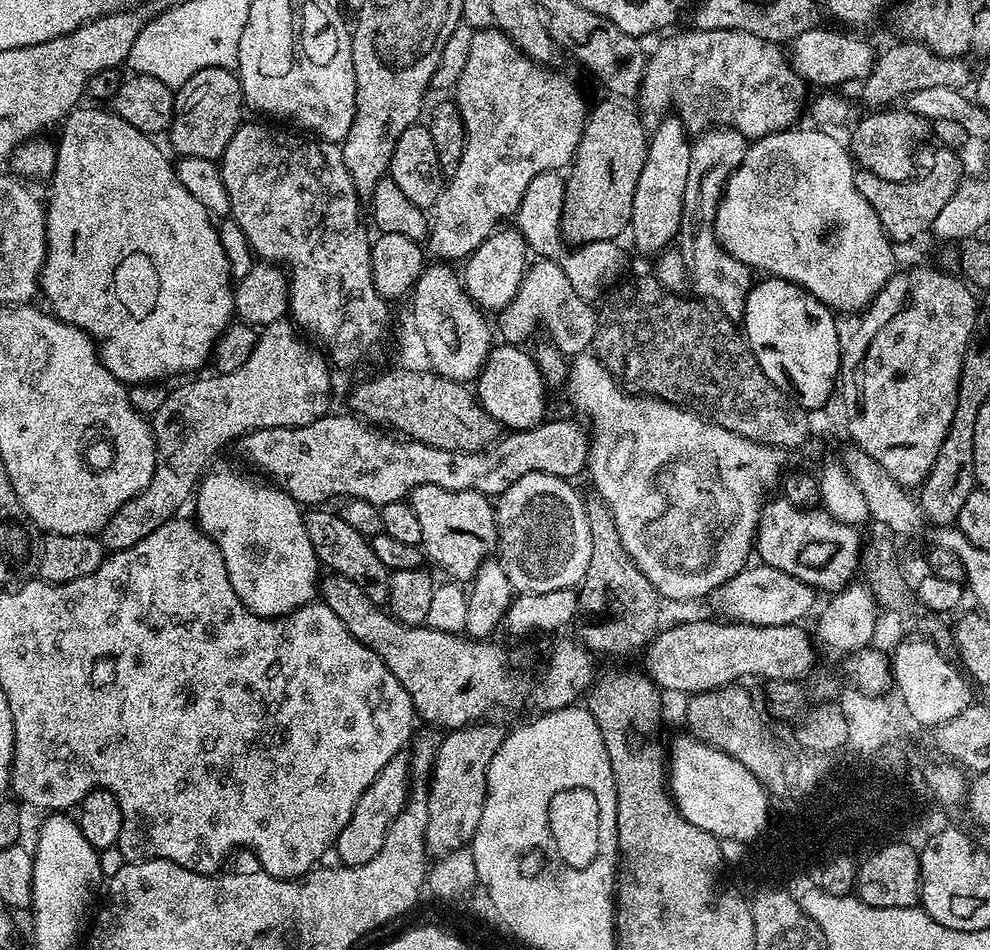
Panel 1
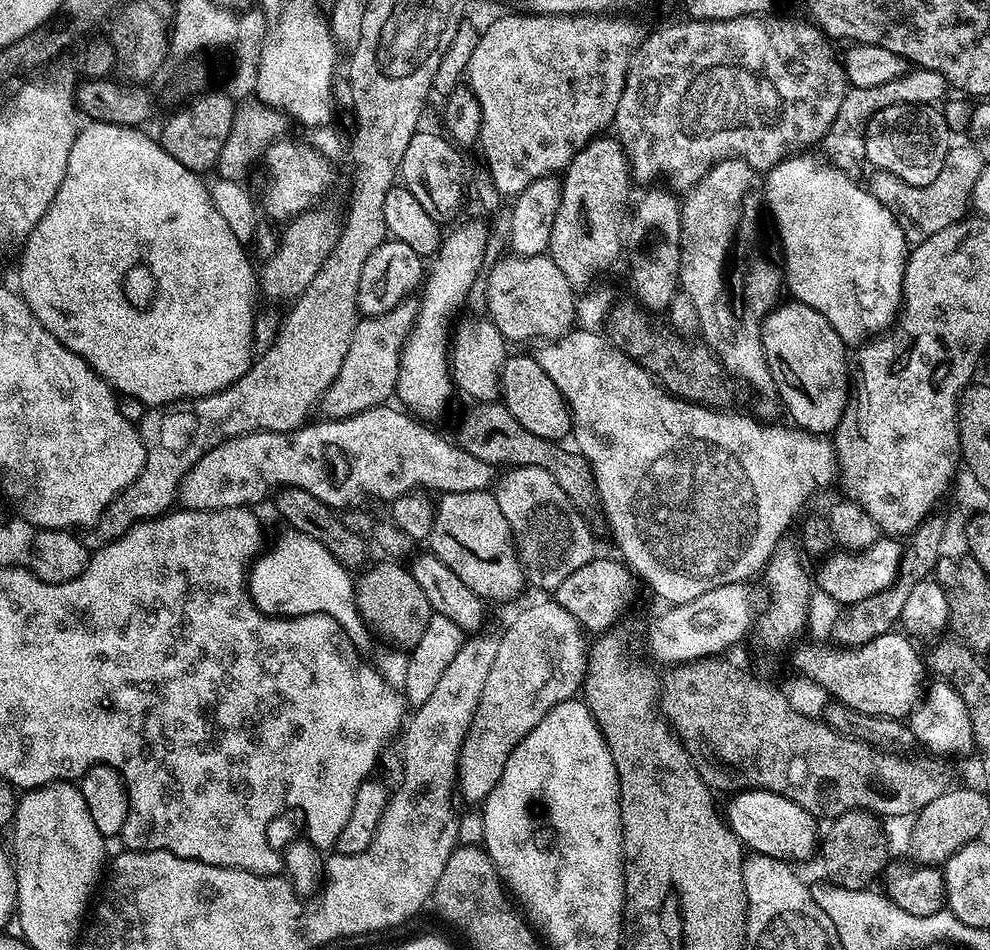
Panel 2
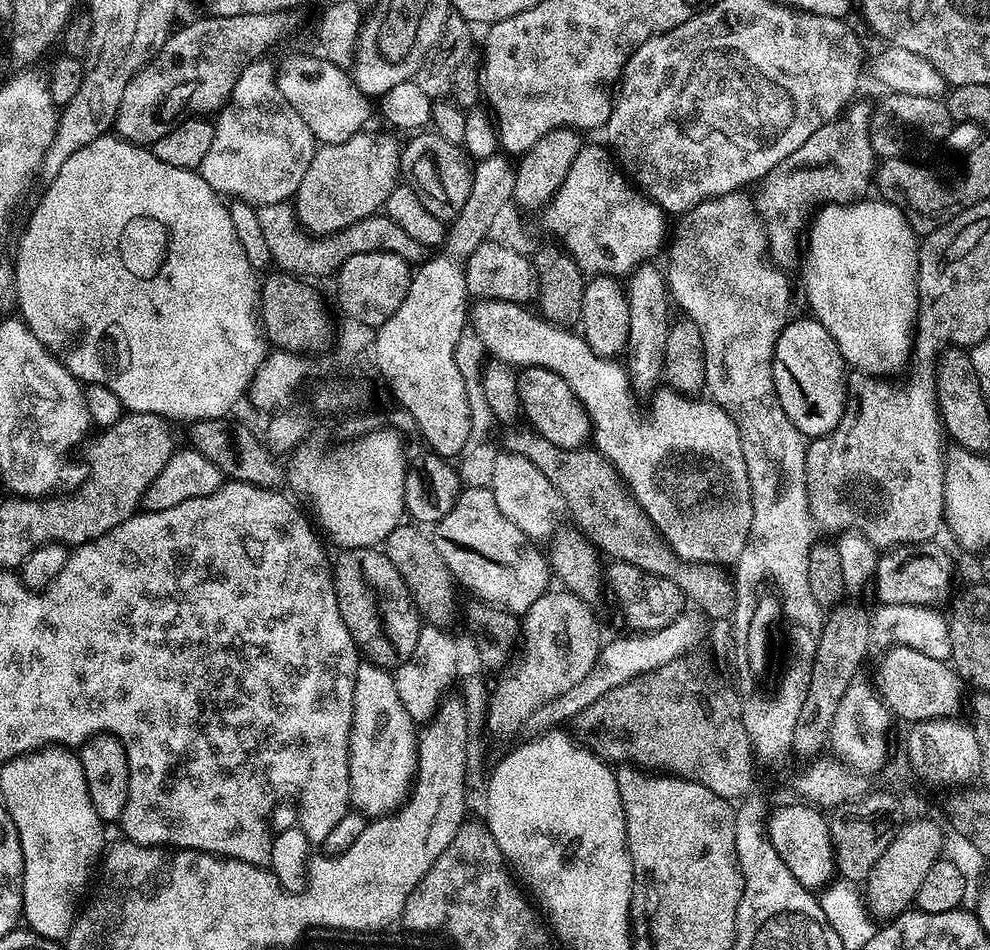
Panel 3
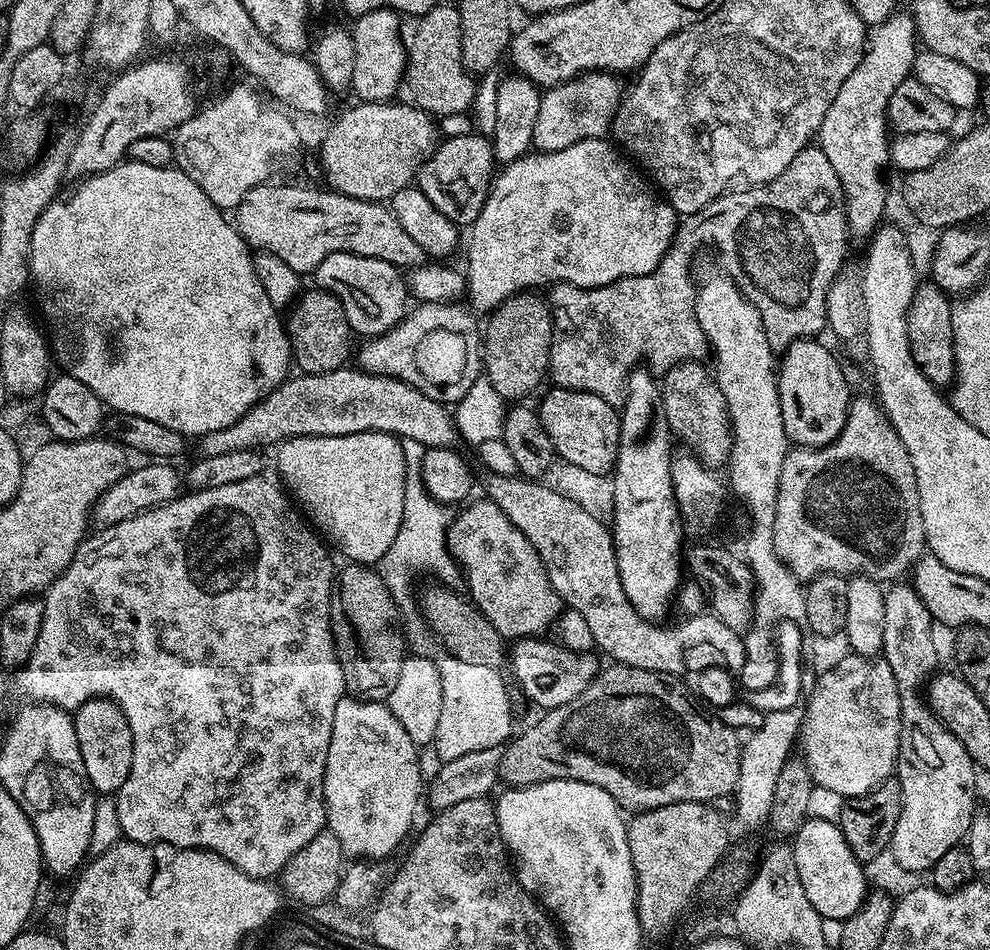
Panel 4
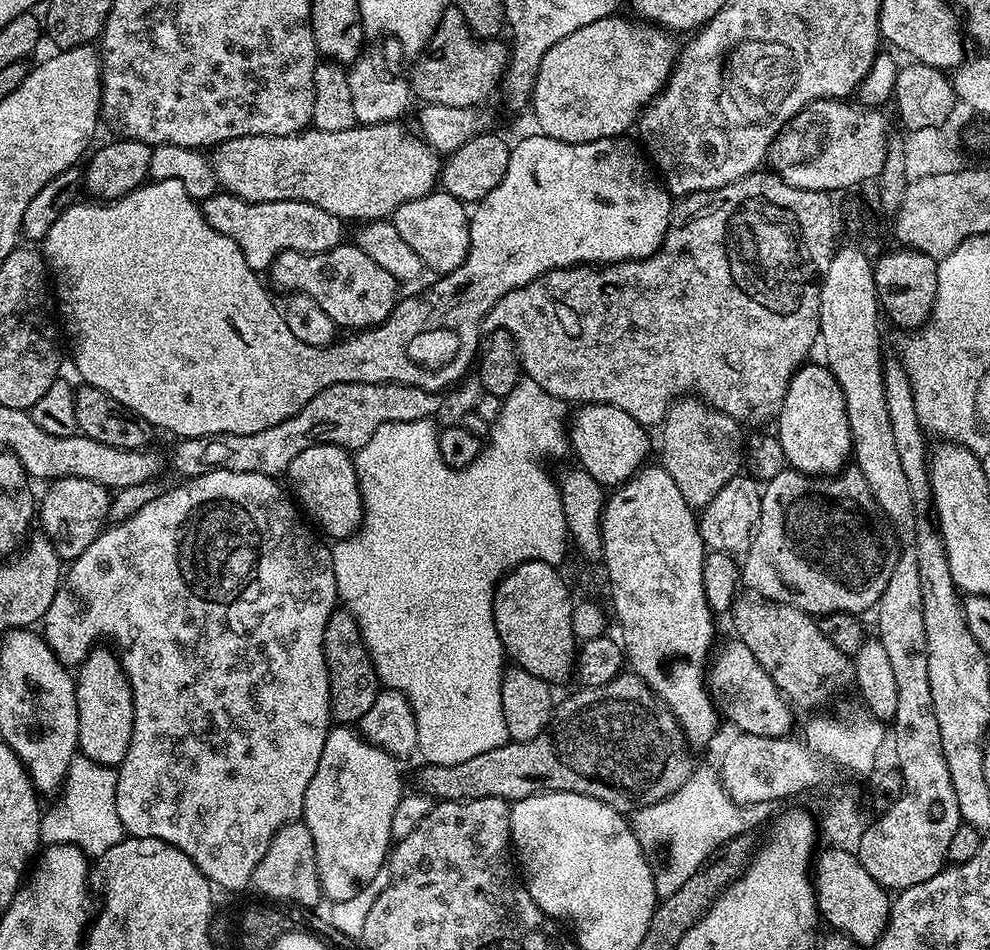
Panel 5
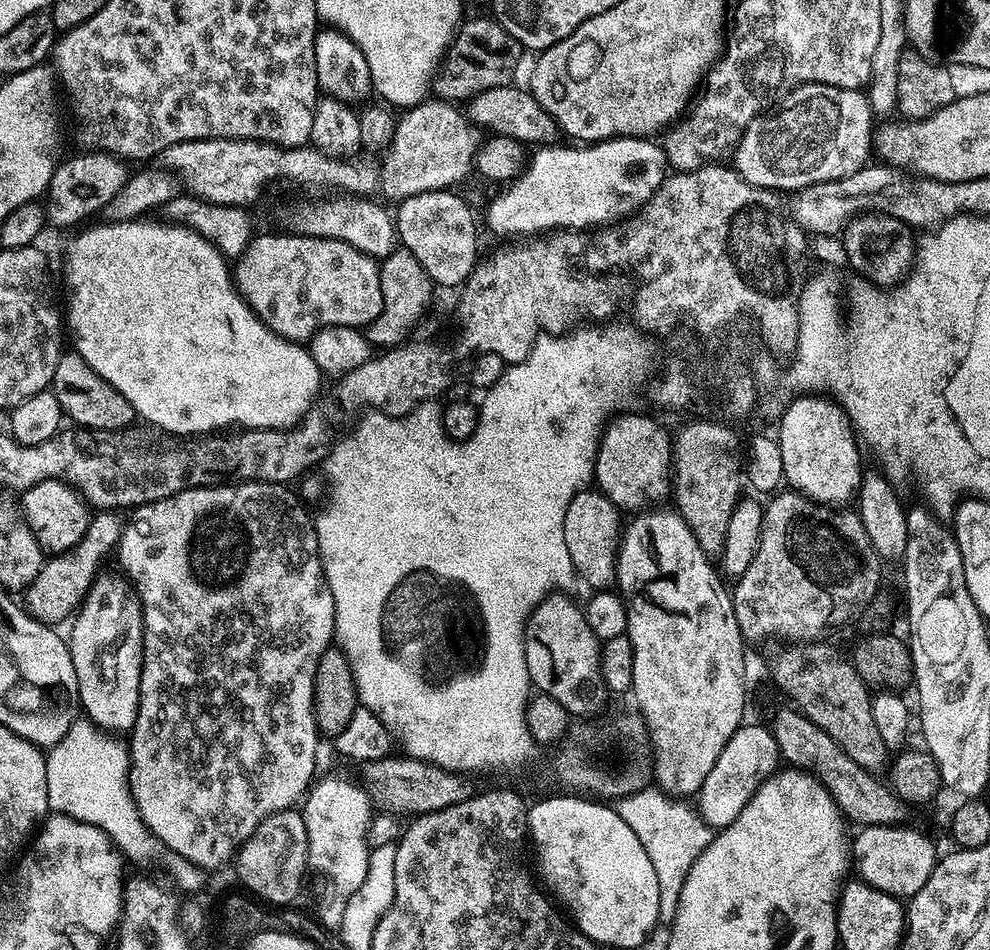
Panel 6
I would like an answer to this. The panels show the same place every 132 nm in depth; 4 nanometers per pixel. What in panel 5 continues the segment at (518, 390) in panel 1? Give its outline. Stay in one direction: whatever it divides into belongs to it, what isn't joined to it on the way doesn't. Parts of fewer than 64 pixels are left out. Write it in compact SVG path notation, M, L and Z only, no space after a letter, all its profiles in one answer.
M586 404L577 407L570 416L570 448L578 459L579 467L586 469L590 478L594 478L605 486L619 486L625 484L630 477L636 475L641 468L645 467L648 451L653 451L654 444L648 441L649 429L640 424L626 410L618 410L618 406L609 404Z

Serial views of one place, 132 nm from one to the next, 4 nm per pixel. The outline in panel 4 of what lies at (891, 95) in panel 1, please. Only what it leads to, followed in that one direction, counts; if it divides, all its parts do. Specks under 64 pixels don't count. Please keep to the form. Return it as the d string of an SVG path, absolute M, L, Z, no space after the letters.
M809 146L803 148L794 158L794 162L790 162L790 166L786 166L786 170L782 170L782 174L778 174L778 178L774 178L765 184L757 184L739 190L729 190L723 196L719 196L714 202L710 202L700 212L685 215L682 223L677 227L676 237L672 240L670 250L664 255L658 267L650 274L622 278L597 288L579 288L573 284L562 284L559 282L551 285L552 345L550 346L550 358L548 359L551 383L558 388L573 388L579 392L598 394L598 398L602 398L607 404L620 406L623 405L624 392L628 388L628 376L643 361L640 360L643 356L648 359L646 361L647 367L656 374L663 374L669 368L673 368L674 365L681 364L684 360L703 361L709 355L710 349L706 334L696 317L696 290L698 284L697 281L692 281L692 255L703 244L713 244L724 255L723 271L736 281L740 291L760 309L760 317L764 323L768 341L774 350L789 348L795 340L815 337L817 334L820 334L816 332L825 331L828 318L828 289L832 287L832 283L841 275L842 269L840 267L844 264L844 255L848 252L848 243L850 243L850 237L848 235L846 214L844 213L842 182L838 182L838 174L834 174L834 166L830 166L826 154L820 147Z

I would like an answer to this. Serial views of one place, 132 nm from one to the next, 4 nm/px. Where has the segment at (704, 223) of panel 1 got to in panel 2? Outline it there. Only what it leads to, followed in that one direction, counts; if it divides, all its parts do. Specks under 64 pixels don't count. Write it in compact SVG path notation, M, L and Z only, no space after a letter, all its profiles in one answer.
M720 160L693 188L688 189L680 206L680 288L698 310L699 335L708 351L720 361L721 368L729 377L737 376L761 396L755 411L761 417L772 418L768 416L774 415L776 408L778 412L777 394L766 354L762 350L762 325L764 317L777 307L781 299L782 272L766 257L759 256L760 248L756 245L760 208L762 212L765 203L764 181L765 177L745 160Z

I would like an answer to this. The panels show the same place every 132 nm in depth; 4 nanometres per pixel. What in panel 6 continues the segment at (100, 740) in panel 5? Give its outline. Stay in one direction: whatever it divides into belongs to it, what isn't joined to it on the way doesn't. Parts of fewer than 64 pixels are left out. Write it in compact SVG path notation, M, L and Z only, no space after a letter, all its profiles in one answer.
M97 575L87 598L75 613L71 621L72 636L67 637L67 642L78 678L81 709L93 723L124 734L136 724L136 710L140 707L144 607L135 587L123 575L104 575Z

